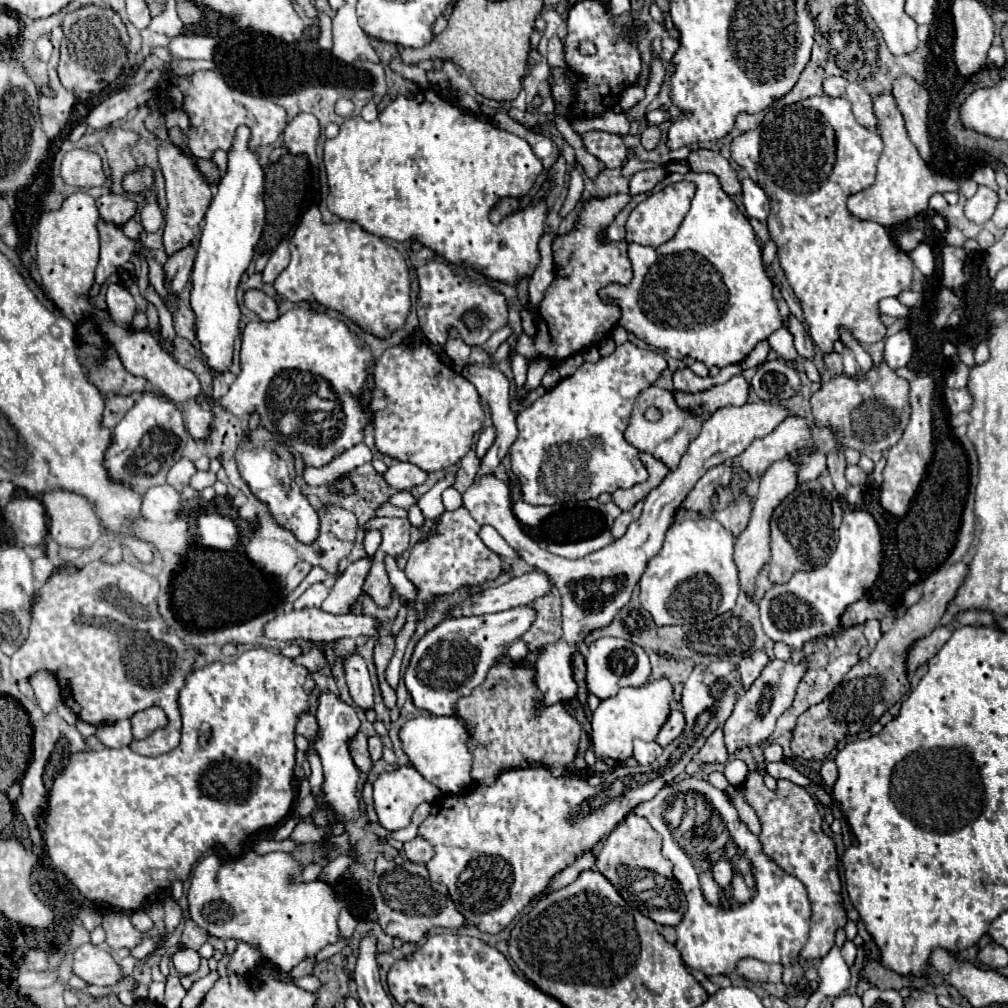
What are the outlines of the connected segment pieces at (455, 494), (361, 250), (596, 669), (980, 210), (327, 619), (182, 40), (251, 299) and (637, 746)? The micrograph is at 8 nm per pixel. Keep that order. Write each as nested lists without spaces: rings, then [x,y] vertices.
[[[450,486],[450,488],[446,488],[446,490],[442,492],[442,502],[444,502],[444,508],[446,508],[446,510],[458,510],[458,508],[462,506],[462,496],[460,496],[458,490],[454,490],[454,488]]]
[[[318,206],[308,208],[290,240],[290,264],[274,282],[276,292],[294,304],[318,302],[356,322],[376,338],[400,330],[410,314],[410,274],[404,256],[382,238],[366,232],[356,222],[324,224]]]
[[[600,638],[590,644],[590,652],[586,658],[586,682],[590,694],[596,694],[600,700],[606,700],[610,696],[616,696],[620,686],[644,686],[650,676],[650,660],[648,654],[632,644],[632,640],[624,638]]]
[[[980,186],[978,192],[966,200],[964,204],[964,214],[970,222],[974,224],[984,224],[992,218],[994,206],[998,202],[998,196],[994,190],[990,190],[988,186]]]
[[[302,608],[302,610],[290,610],[282,612],[276,618],[272,618],[264,626],[264,636],[272,640],[284,640],[284,642],[294,642],[294,640],[310,640],[310,642],[330,642],[336,638],[358,638],[358,636],[376,636],[378,622],[370,616],[356,616],[356,614],[346,614],[346,616],[334,616],[328,612],[322,612],[320,608]]]
[[[180,36],[168,44],[168,50],[176,58],[202,58],[212,60],[218,38],[214,36]]]
[[[246,290],[244,292],[244,306],[264,322],[272,322],[278,318],[276,300],[270,298],[268,294],[264,294],[262,290]]]
[[[634,740],[634,758],[638,760],[638,764],[648,766],[660,754],[662,754],[662,746],[660,744],[656,744],[656,742],[644,742],[644,740]]]

